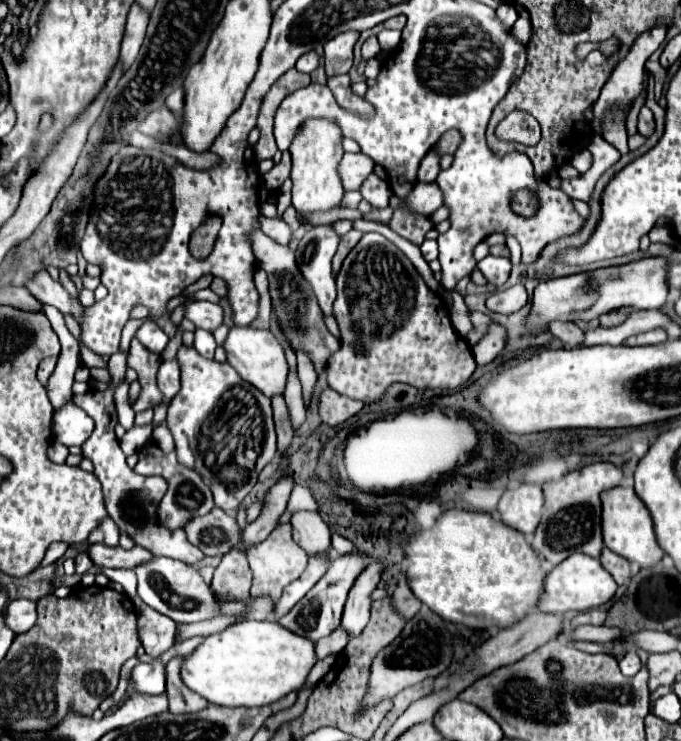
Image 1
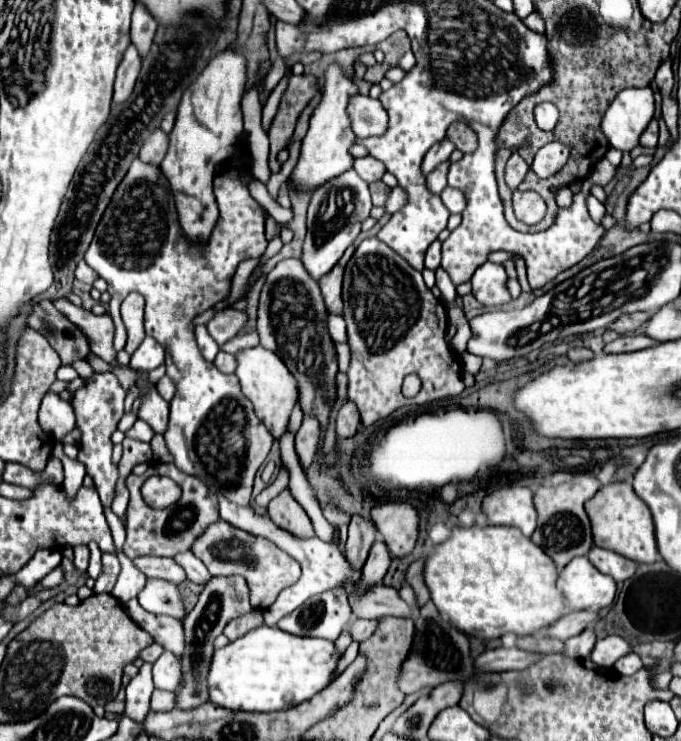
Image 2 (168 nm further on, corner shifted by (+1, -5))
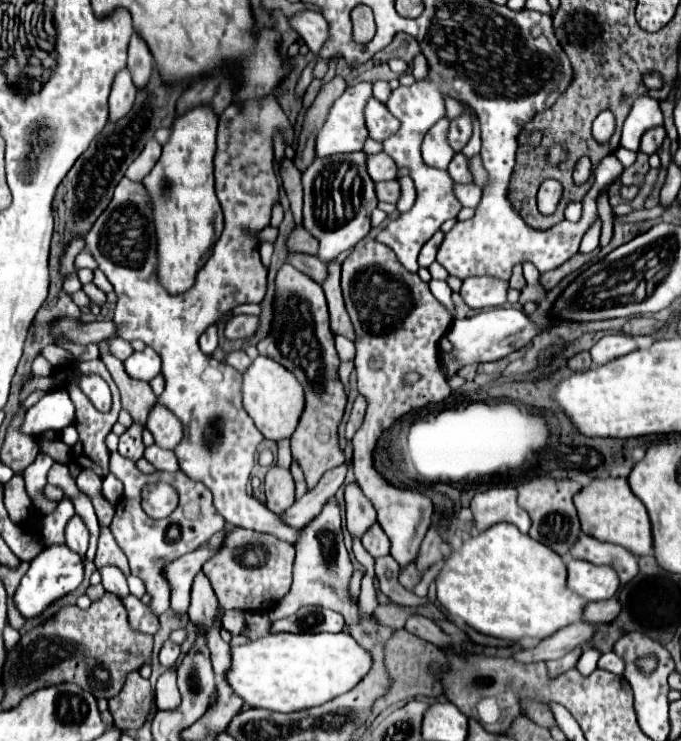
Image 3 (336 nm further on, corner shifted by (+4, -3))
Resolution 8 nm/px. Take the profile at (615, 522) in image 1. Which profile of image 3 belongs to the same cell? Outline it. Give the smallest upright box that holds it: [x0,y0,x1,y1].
[575,477,653,557]

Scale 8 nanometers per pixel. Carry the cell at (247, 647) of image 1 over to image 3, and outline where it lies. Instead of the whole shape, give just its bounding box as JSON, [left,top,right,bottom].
[227,633,373,713]

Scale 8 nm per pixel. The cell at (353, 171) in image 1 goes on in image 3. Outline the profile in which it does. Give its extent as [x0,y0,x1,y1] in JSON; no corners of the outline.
[367,153,397,183]

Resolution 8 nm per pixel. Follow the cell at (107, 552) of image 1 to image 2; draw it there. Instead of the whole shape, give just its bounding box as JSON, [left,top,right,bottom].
[132,555,186,583]

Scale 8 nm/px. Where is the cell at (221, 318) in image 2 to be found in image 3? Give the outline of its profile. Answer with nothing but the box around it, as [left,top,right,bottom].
[225,315,259,339]

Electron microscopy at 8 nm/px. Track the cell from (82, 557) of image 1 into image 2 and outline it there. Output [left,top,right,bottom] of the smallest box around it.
[74,545,90,571]

